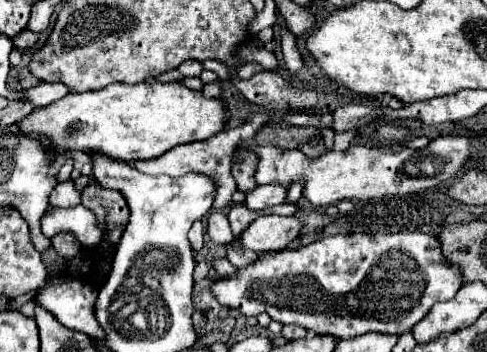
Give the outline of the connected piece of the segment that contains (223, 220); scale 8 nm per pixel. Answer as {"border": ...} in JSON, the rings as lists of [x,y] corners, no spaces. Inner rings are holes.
{"border":[[[213,211],[207,219],[207,235],[211,237],[211,241],[219,243],[219,245],[227,245],[231,243],[235,237],[229,229],[229,221],[227,221],[227,215],[219,213],[219,211]]]}

